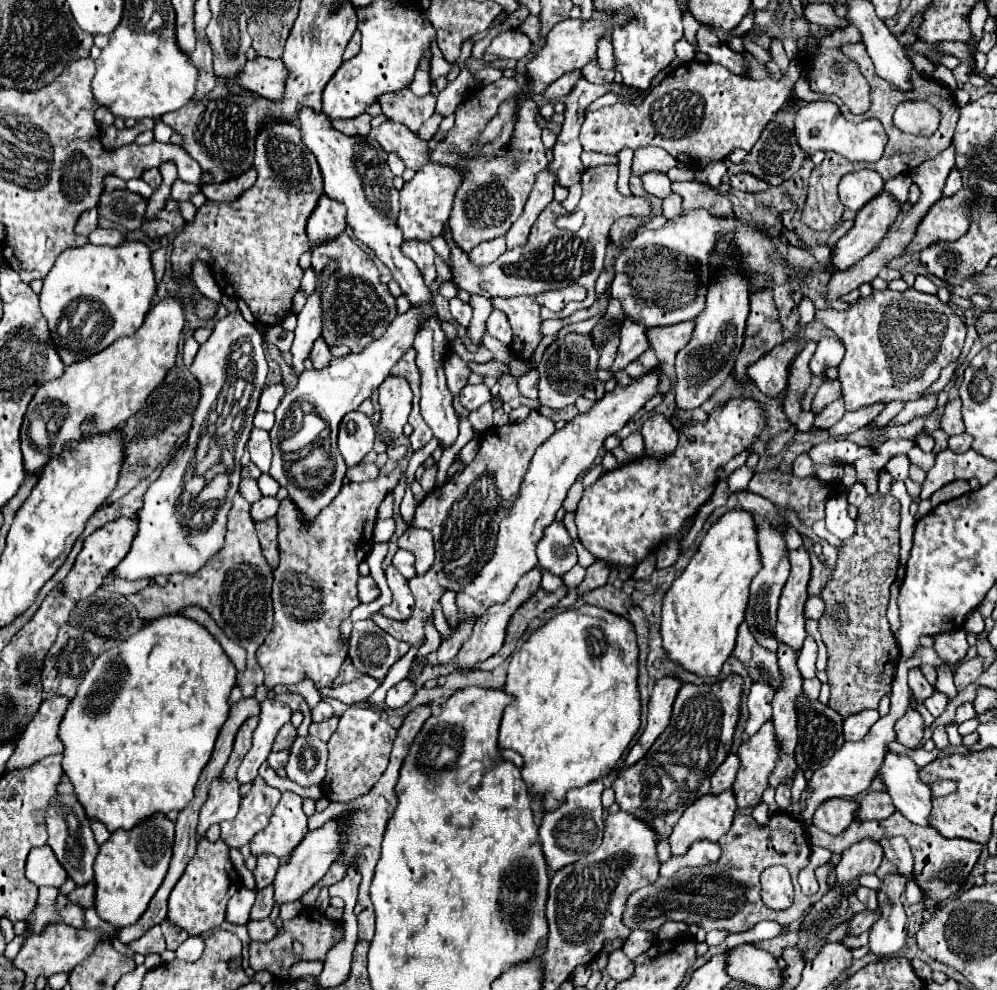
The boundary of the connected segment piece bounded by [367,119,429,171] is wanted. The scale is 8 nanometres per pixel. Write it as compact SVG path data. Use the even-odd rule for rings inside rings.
M387 119L381 127L375 127L367 135L369 139L377 139L377 143L387 151L387 153L397 153L405 167L417 171L423 163L429 161L425 147L427 143L419 139L415 133L411 133L405 125L399 125L391 119Z

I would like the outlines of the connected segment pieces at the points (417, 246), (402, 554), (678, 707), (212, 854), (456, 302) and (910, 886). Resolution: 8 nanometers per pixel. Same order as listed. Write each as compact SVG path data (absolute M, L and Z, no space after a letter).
M405 241L403 243L403 253L415 261L415 265L419 267L419 271L423 273L423 279L427 283L427 287L437 279L437 273L435 273L435 265L433 265L433 259L435 259L435 251L429 243L421 243L421 241Z
M399 549L399 551L395 553L395 557L393 557L393 565L401 571L401 575L403 575L405 579L415 577L415 567L413 567L413 563L415 563L413 553L409 553L409 551L405 551L405 549Z
M731 675L715 685L683 685L673 703L669 727L657 737L653 747L633 767L621 769L613 781L615 801L621 811L649 823L657 831L657 841L665 839L683 811L709 793L709 779L729 755L735 725L739 719L741 677Z
M205 837L197 843L197 853L187 865L185 873L173 887L169 895L169 911L167 919L177 925L179 929L187 931L189 935L201 935L209 929L215 929L225 919L227 901L233 893L241 887L241 879L237 871L233 869L233 863L229 859L229 847L219 839L215 843L209 843Z
M451 299L449 301L449 305L451 305L451 315L453 315L453 319L459 323L459 325L463 325L463 327L467 327L469 325L469 319L471 319L471 307L469 307L469 303L463 303L461 299Z
M909 879L907 881L907 887L905 887L905 899L909 901L909 903L923 903L923 891L919 889L919 885L913 881L913 879Z

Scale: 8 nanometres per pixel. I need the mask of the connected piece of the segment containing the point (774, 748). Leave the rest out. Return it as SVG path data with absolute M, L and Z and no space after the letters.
M767 721L747 743L737 751L741 761L731 791L735 793L737 807L757 807L767 789L767 777L779 761L779 745L775 741L773 723Z

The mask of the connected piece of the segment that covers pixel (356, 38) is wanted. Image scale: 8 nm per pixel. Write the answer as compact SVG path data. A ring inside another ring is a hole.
M357 31L353 37L351 37L351 41L349 41L349 45L347 45L345 49L345 55L343 55L343 59L347 61L347 59L353 59L357 53L360 52L361 48L361 33Z

